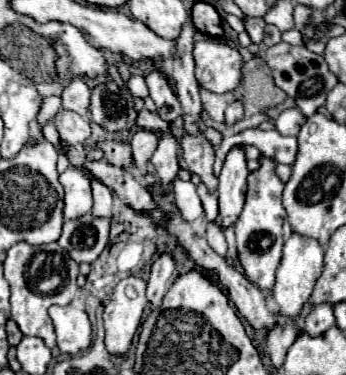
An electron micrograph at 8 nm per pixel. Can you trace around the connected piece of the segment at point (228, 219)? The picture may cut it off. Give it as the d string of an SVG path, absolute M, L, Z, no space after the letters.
M233 147L227 153L227 161L223 165L223 171L219 175L219 225L221 229L233 227L235 219L239 217L243 203L245 203L245 191L247 191L247 163L243 147Z

